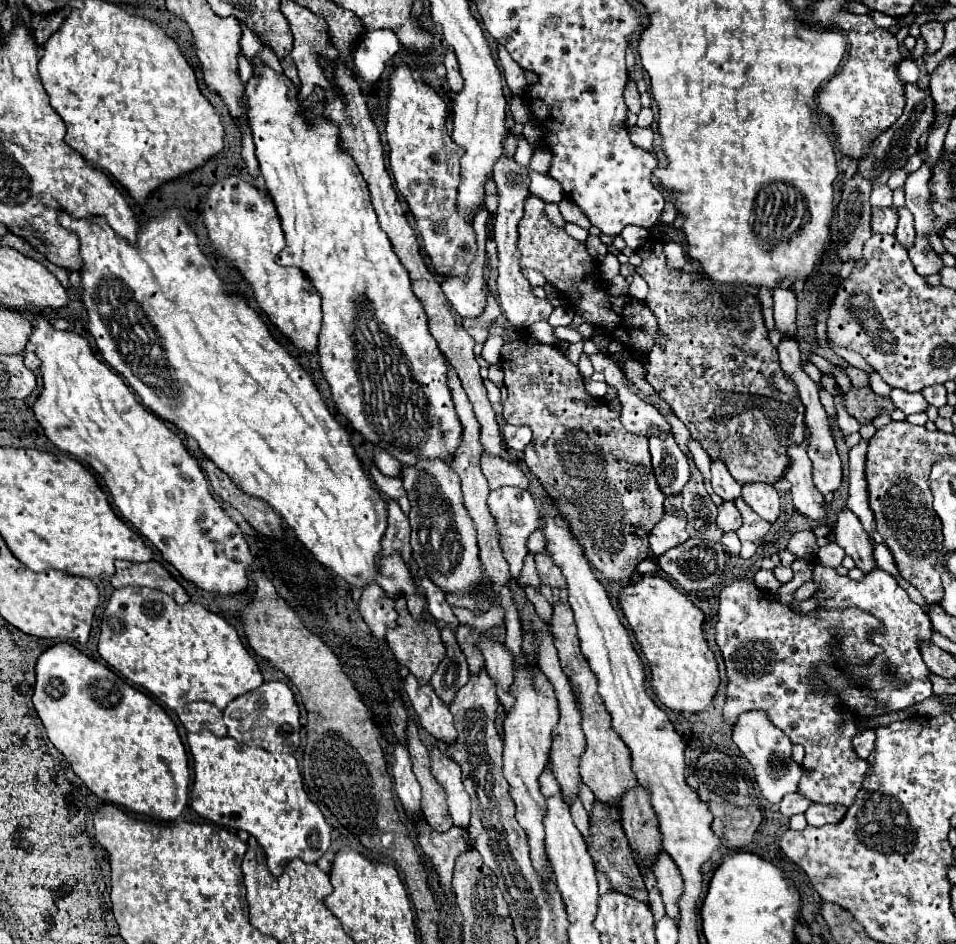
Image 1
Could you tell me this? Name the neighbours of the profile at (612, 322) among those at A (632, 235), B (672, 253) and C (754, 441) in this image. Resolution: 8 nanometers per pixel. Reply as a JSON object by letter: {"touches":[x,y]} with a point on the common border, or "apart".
{"A":"apart","B":"apart","C":{"touches":[656,321]}}

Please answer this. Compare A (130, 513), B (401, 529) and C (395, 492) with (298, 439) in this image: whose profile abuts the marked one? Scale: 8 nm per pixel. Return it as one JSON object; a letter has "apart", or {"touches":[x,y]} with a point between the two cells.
{"A":{"touches":[132,390]},"B":{"touches":[383,537]},"C":{"touches":[376,487]}}

